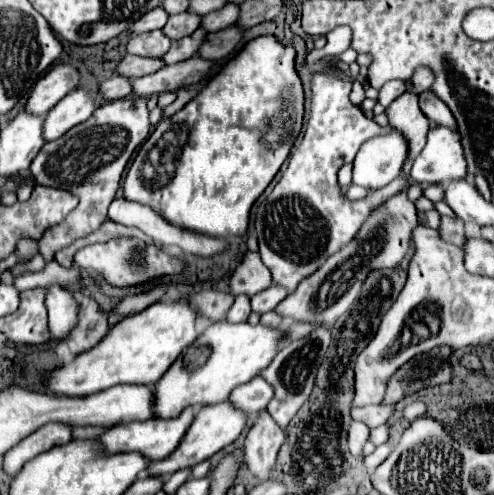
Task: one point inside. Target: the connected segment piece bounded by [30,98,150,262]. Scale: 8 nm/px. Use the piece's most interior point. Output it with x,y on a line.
88,161

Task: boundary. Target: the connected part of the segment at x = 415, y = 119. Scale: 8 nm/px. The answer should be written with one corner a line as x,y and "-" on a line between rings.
404,92
402,96
398,96
398,98
386,108
386,116
388,116
390,126
398,128
398,130
408,138
410,154
408,154
408,160
406,160
404,170
402,170
402,174
408,178
412,160
416,158
416,154
418,154
418,152
424,148
424,144
426,144
428,118
426,118
424,112
420,112
420,108
418,108
418,94
412,94
412,92

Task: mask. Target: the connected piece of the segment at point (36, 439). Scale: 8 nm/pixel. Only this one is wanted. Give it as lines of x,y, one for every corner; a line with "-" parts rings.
60,422
42,426
40,430
36,430
34,434
30,434
22,442
18,442
12,450
8,450
8,454
4,456
4,464
2,464
4,472
8,476
16,476
28,460
36,458
38,454
42,454
54,446
68,444
72,440
70,432
72,432
72,428
66,424
60,424

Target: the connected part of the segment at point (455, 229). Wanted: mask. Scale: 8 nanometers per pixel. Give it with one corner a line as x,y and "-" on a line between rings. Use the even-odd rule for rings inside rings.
440,216
440,228
438,234
442,236
444,242
462,246
466,242
464,236
464,222
460,218
448,218
448,216

